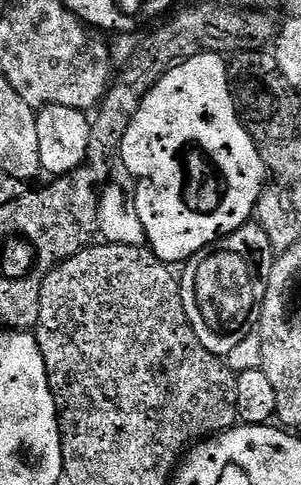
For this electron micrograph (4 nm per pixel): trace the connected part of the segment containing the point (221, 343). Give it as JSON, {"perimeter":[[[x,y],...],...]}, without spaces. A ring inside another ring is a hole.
{"perimeter":[[[247,222],[232,235],[224,236],[197,252],[181,269],[184,310],[204,350],[226,358],[246,335],[255,331],[262,315],[262,303],[266,300],[266,289],[274,275],[275,259],[274,247],[268,242],[261,226],[256,222]]]}

